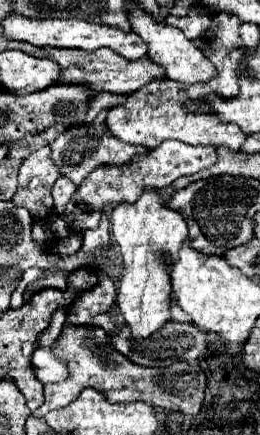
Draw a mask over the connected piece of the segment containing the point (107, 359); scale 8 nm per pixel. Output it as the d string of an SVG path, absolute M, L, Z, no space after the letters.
M72 325L64 329L64 337L58 341L56 353L62 355L62 359L68 359L68 379L62 383L48 383L44 387L44 403L34 411L34 417L44 417L48 411L60 409L70 405L82 389L94 387L102 391L110 403L130 403L130 401L146 401L154 407L180 411L184 415L196 415L202 409L204 403L204 389L206 389L206 371L202 365L192 365L186 361L178 361L164 369L150 369L136 365L128 361L124 355L120 355L112 343L110 337L100 327L90 325Z

